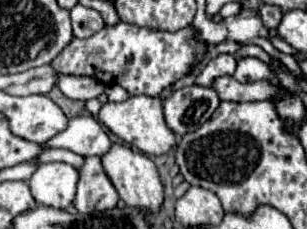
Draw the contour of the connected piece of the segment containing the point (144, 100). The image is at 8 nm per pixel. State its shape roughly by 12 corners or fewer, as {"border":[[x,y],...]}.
{"border":[[161,98],[105,102],[97,116],[147,156],[177,144]]}

